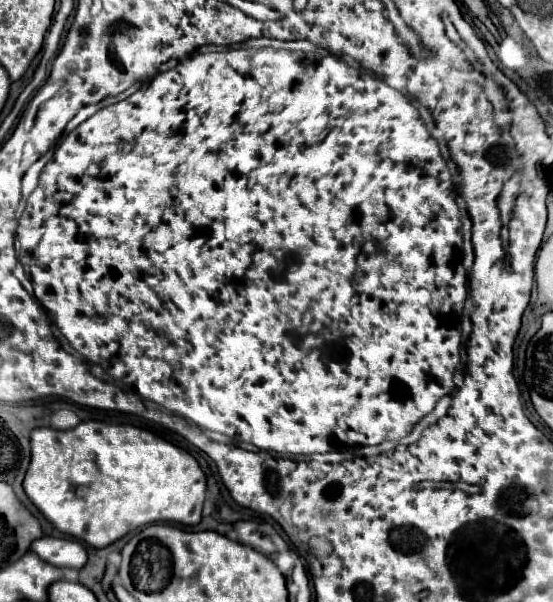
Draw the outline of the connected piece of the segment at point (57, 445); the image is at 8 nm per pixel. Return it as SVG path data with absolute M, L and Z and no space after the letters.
M83 421L69 431L33 429L31 465L23 489L61 533L103 549L129 531L155 521L197 525L207 481L187 451L151 431L134 425Z

